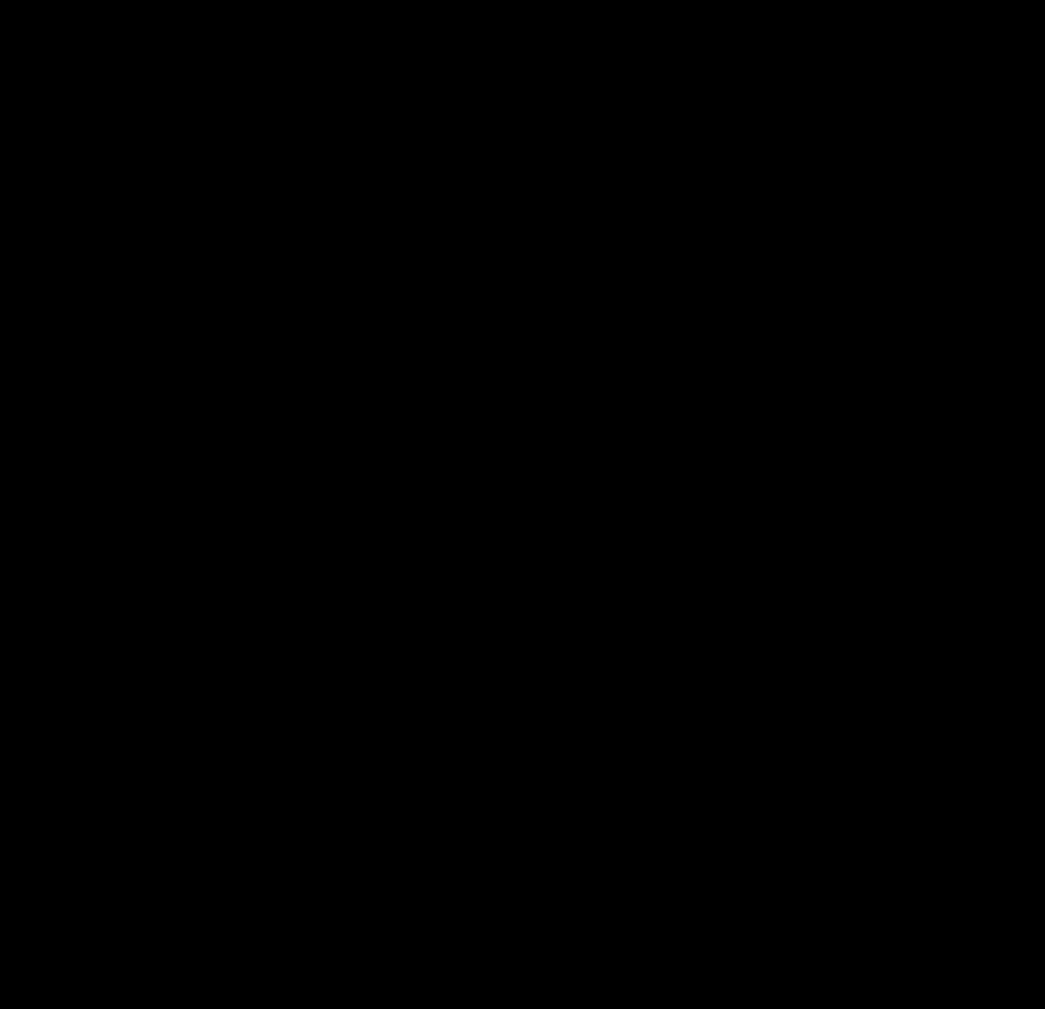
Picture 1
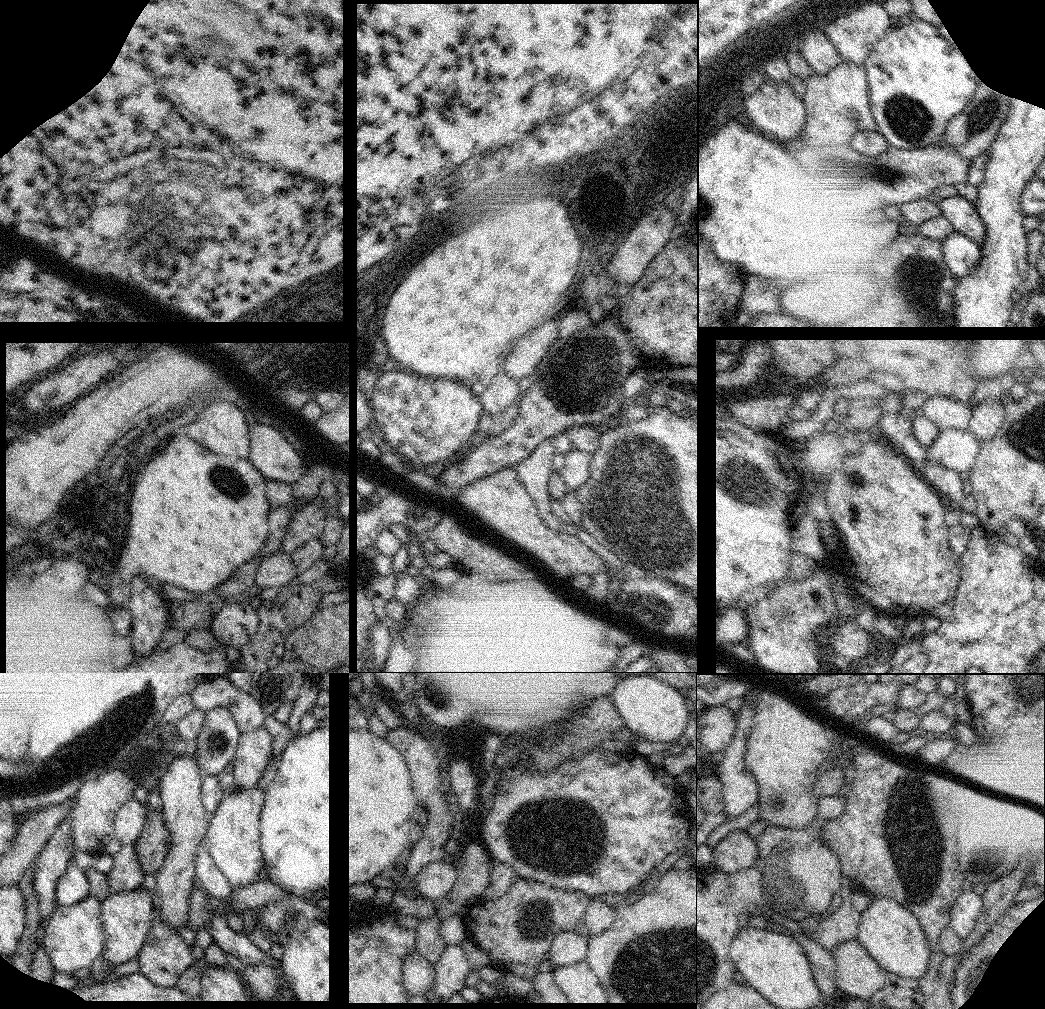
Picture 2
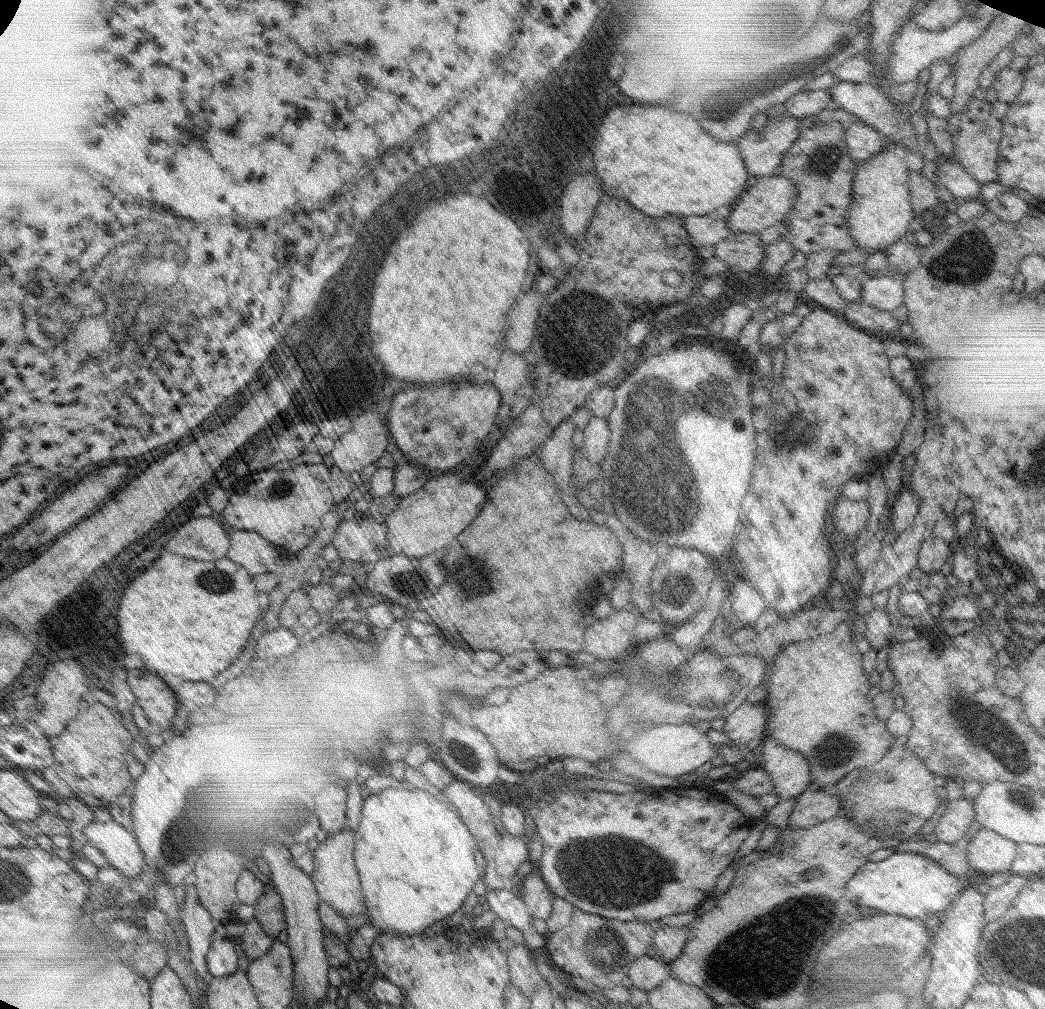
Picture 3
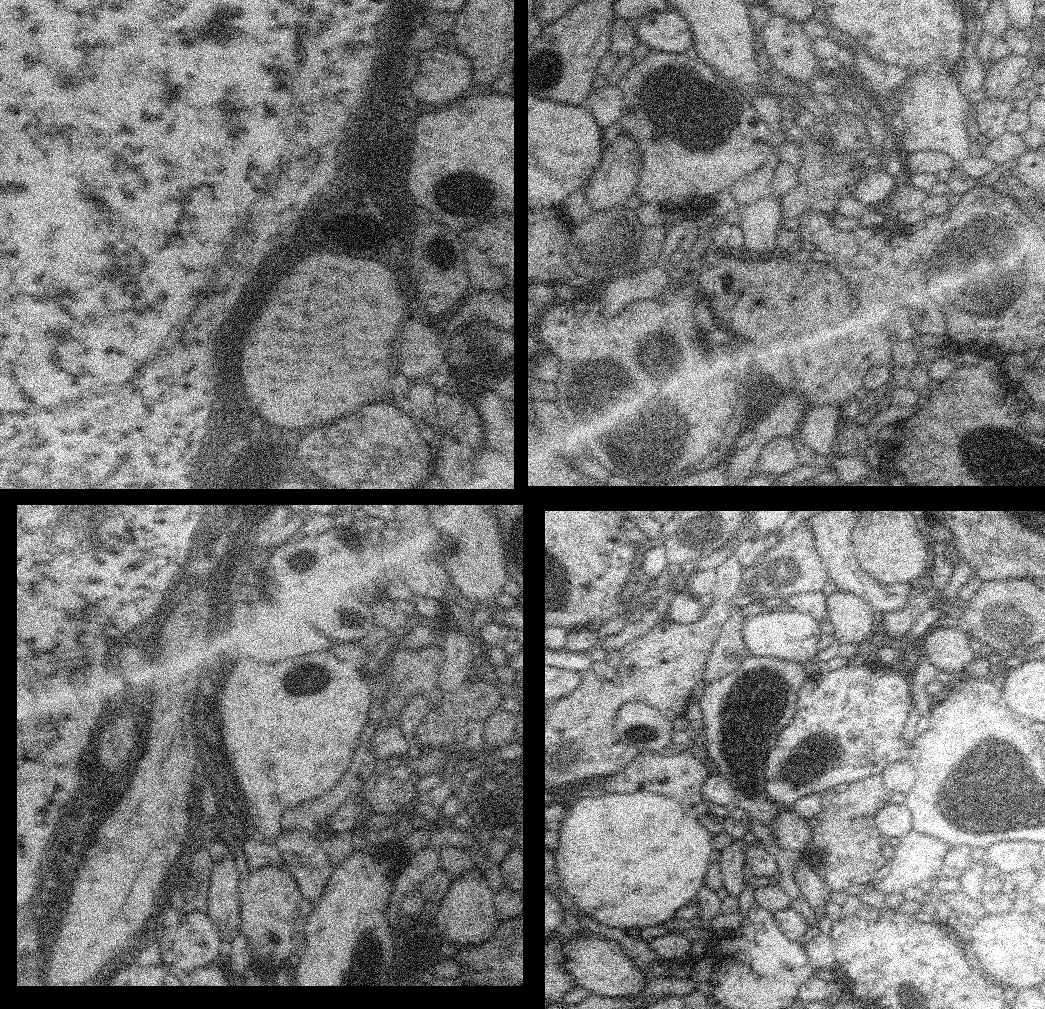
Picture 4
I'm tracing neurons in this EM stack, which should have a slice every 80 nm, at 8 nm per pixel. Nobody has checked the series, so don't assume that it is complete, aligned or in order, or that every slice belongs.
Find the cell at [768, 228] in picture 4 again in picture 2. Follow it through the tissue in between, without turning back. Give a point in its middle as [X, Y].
[957, 450]

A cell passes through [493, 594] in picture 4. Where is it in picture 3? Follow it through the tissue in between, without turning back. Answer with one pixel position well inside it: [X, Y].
[429, 521]

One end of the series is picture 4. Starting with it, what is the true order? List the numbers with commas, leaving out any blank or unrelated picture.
4, 2, 3

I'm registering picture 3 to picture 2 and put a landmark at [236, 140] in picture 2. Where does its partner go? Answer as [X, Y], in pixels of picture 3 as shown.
[169, 204]

